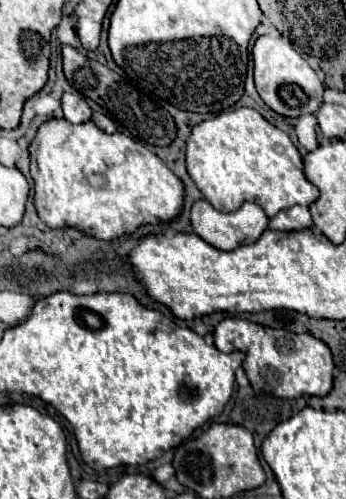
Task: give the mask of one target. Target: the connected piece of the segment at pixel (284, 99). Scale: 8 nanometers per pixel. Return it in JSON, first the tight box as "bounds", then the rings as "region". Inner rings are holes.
{"bounds":[254,35,324,117],"region":[[[262,35],[256,39],[254,49],[254,81],[264,103],[284,117],[300,117],[306,113],[316,113],[322,105],[324,83],[318,79],[316,71],[310,67],[306,56],[292,49],[288,37]]]}

